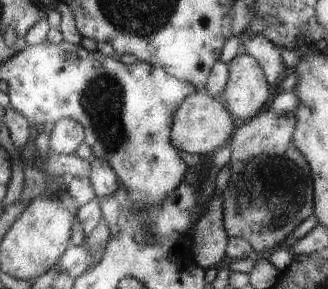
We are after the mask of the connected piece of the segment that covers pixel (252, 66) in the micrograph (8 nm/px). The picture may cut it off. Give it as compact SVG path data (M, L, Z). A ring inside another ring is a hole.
M241 52L228 62L228 77L217 97L231 116L245 119L265 109L273 95L255 58Z

